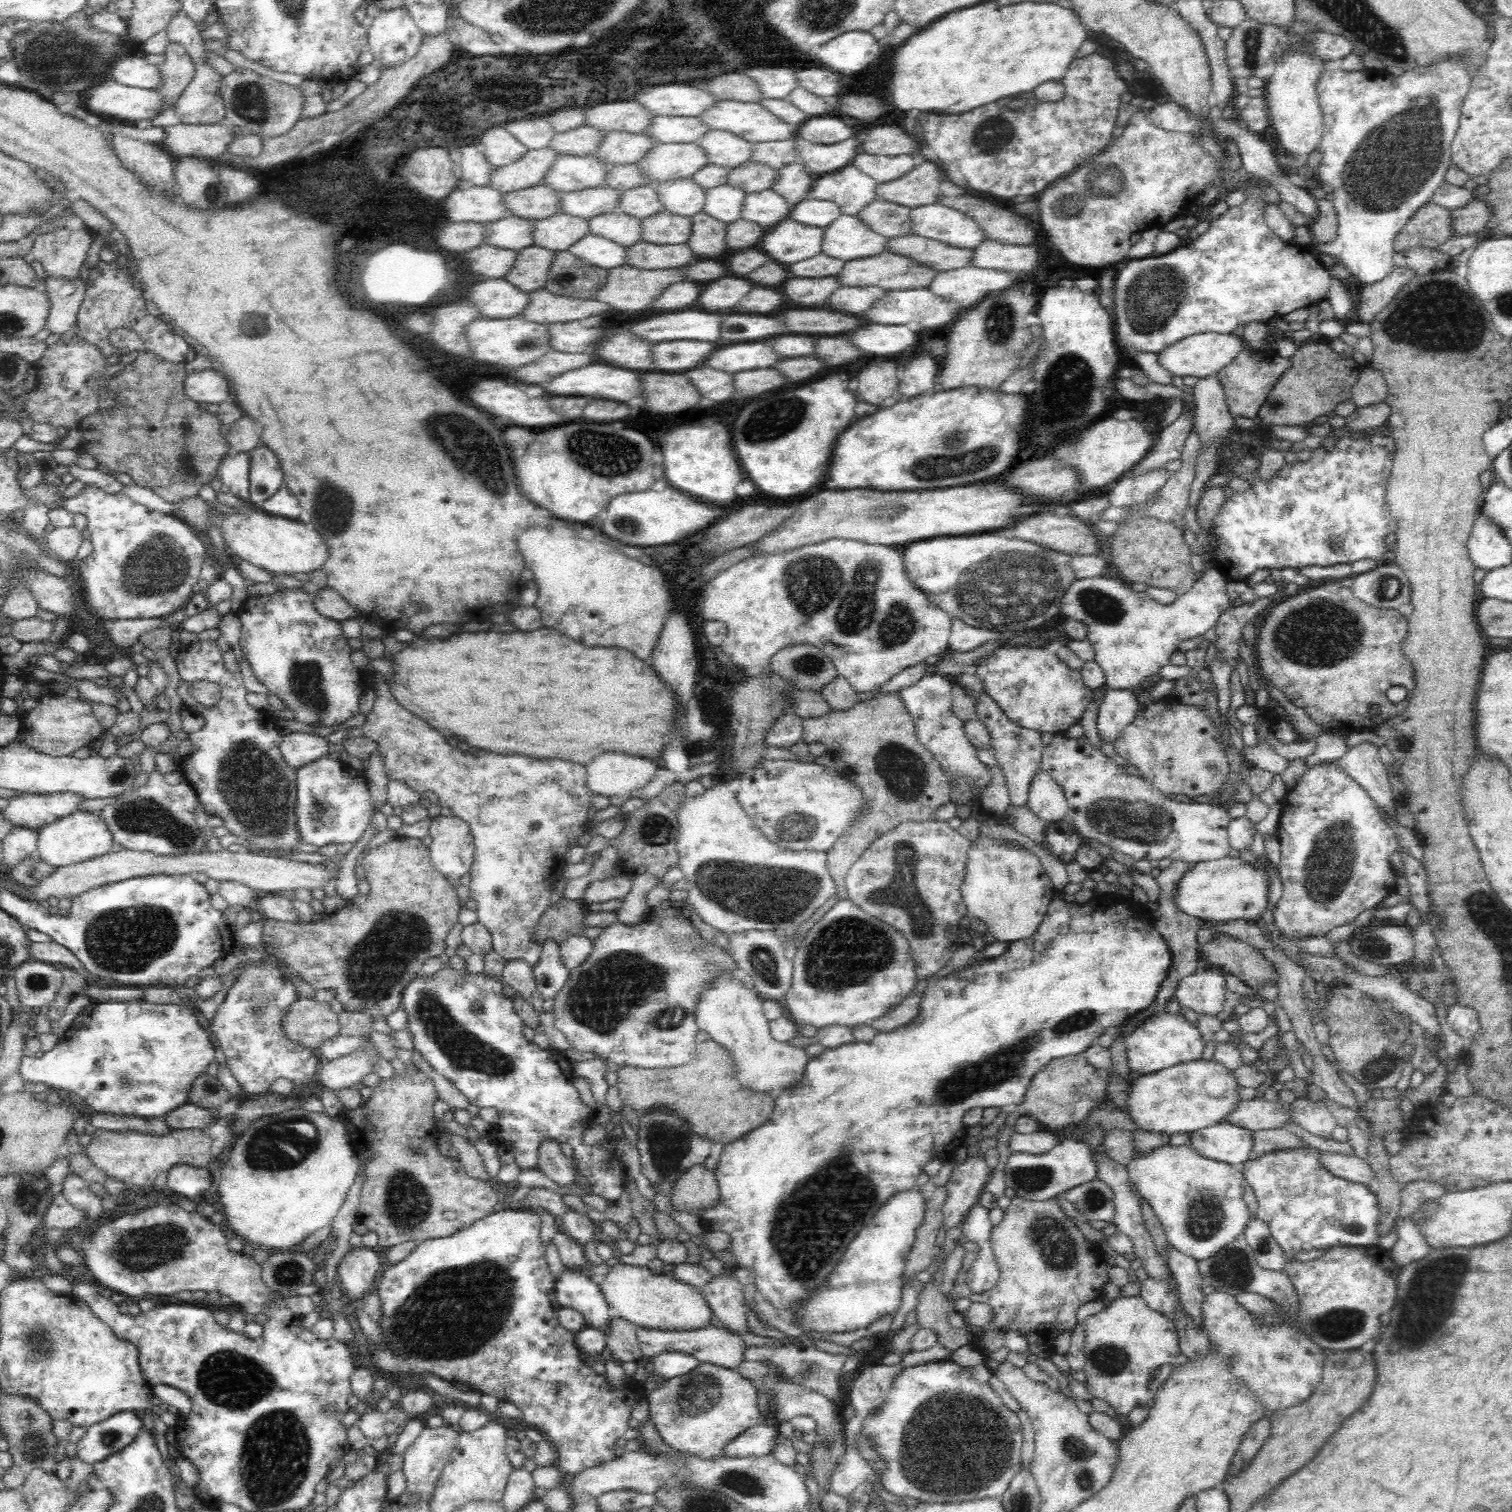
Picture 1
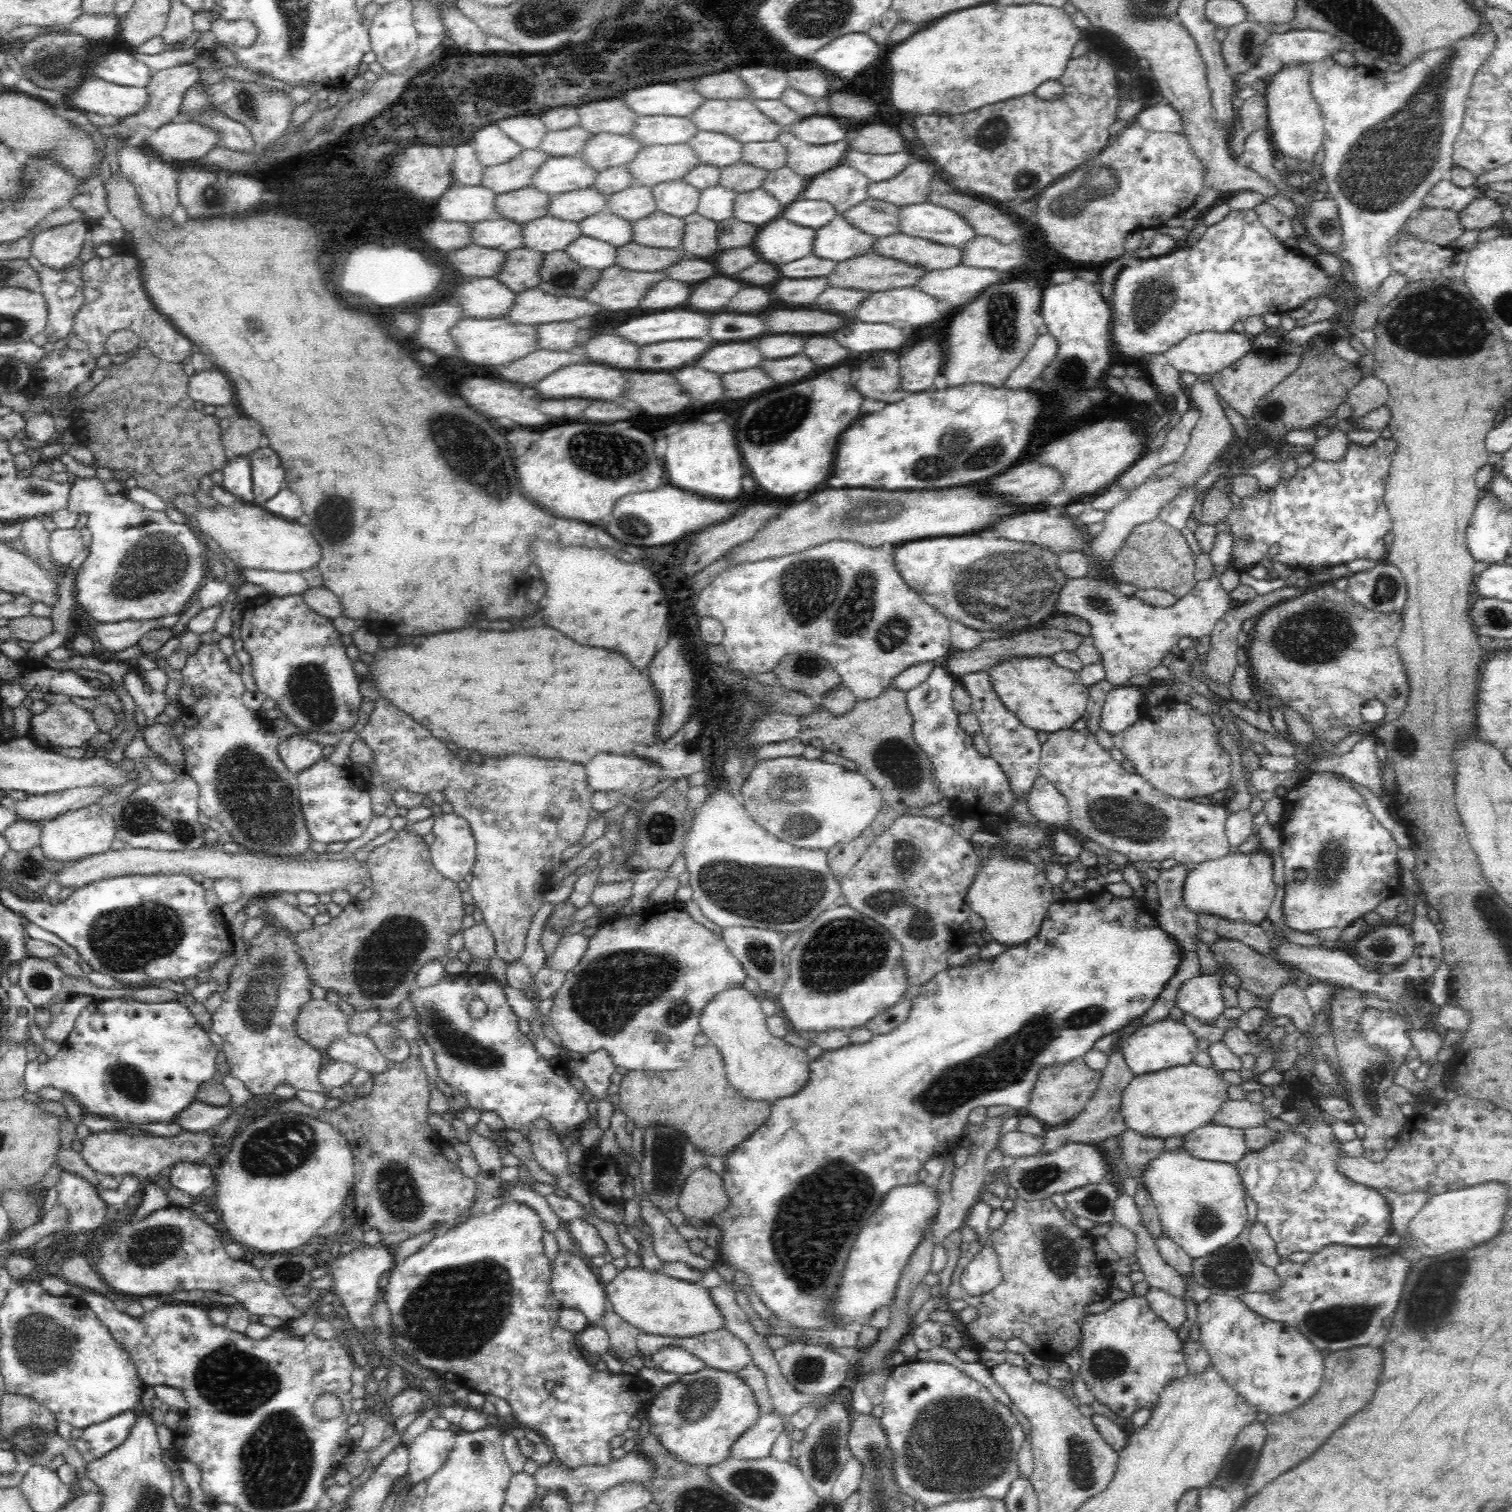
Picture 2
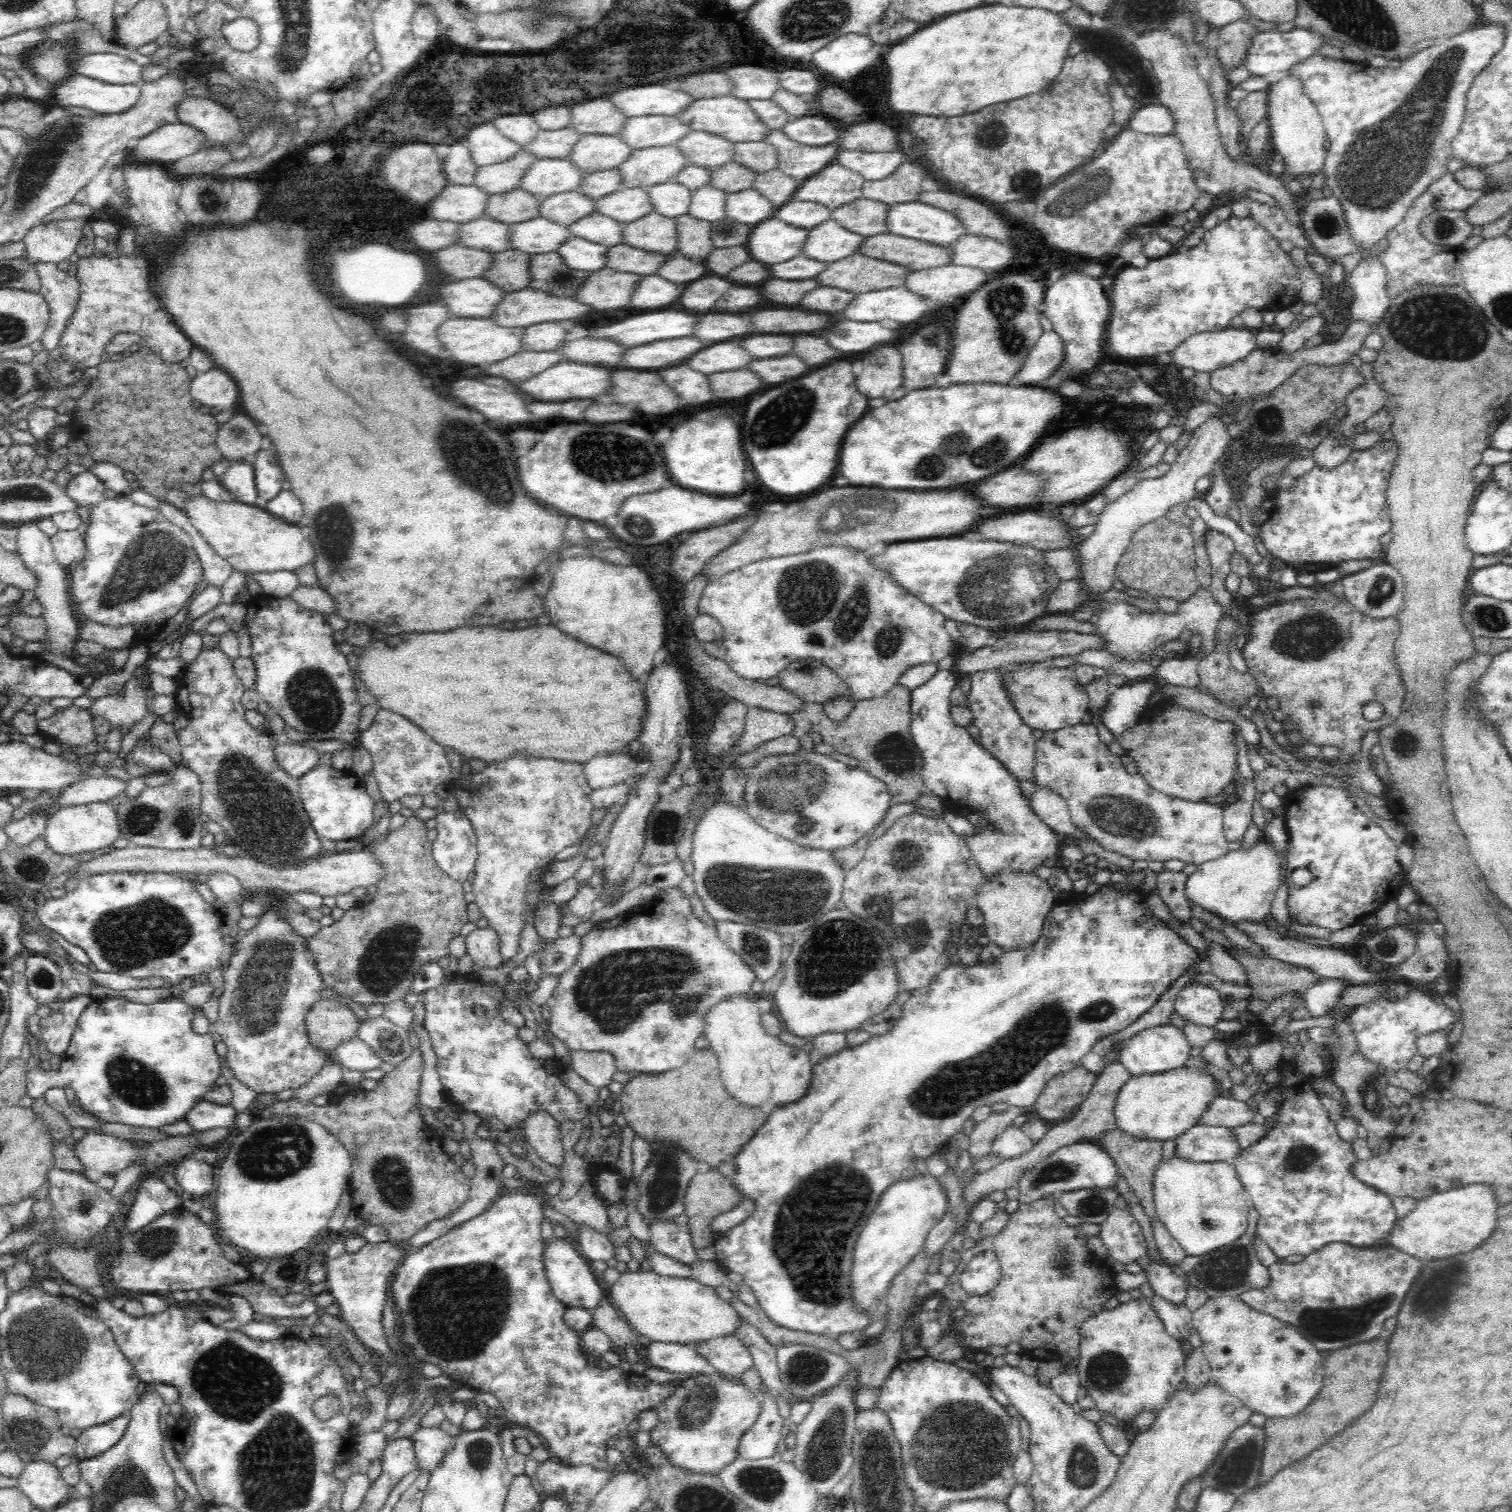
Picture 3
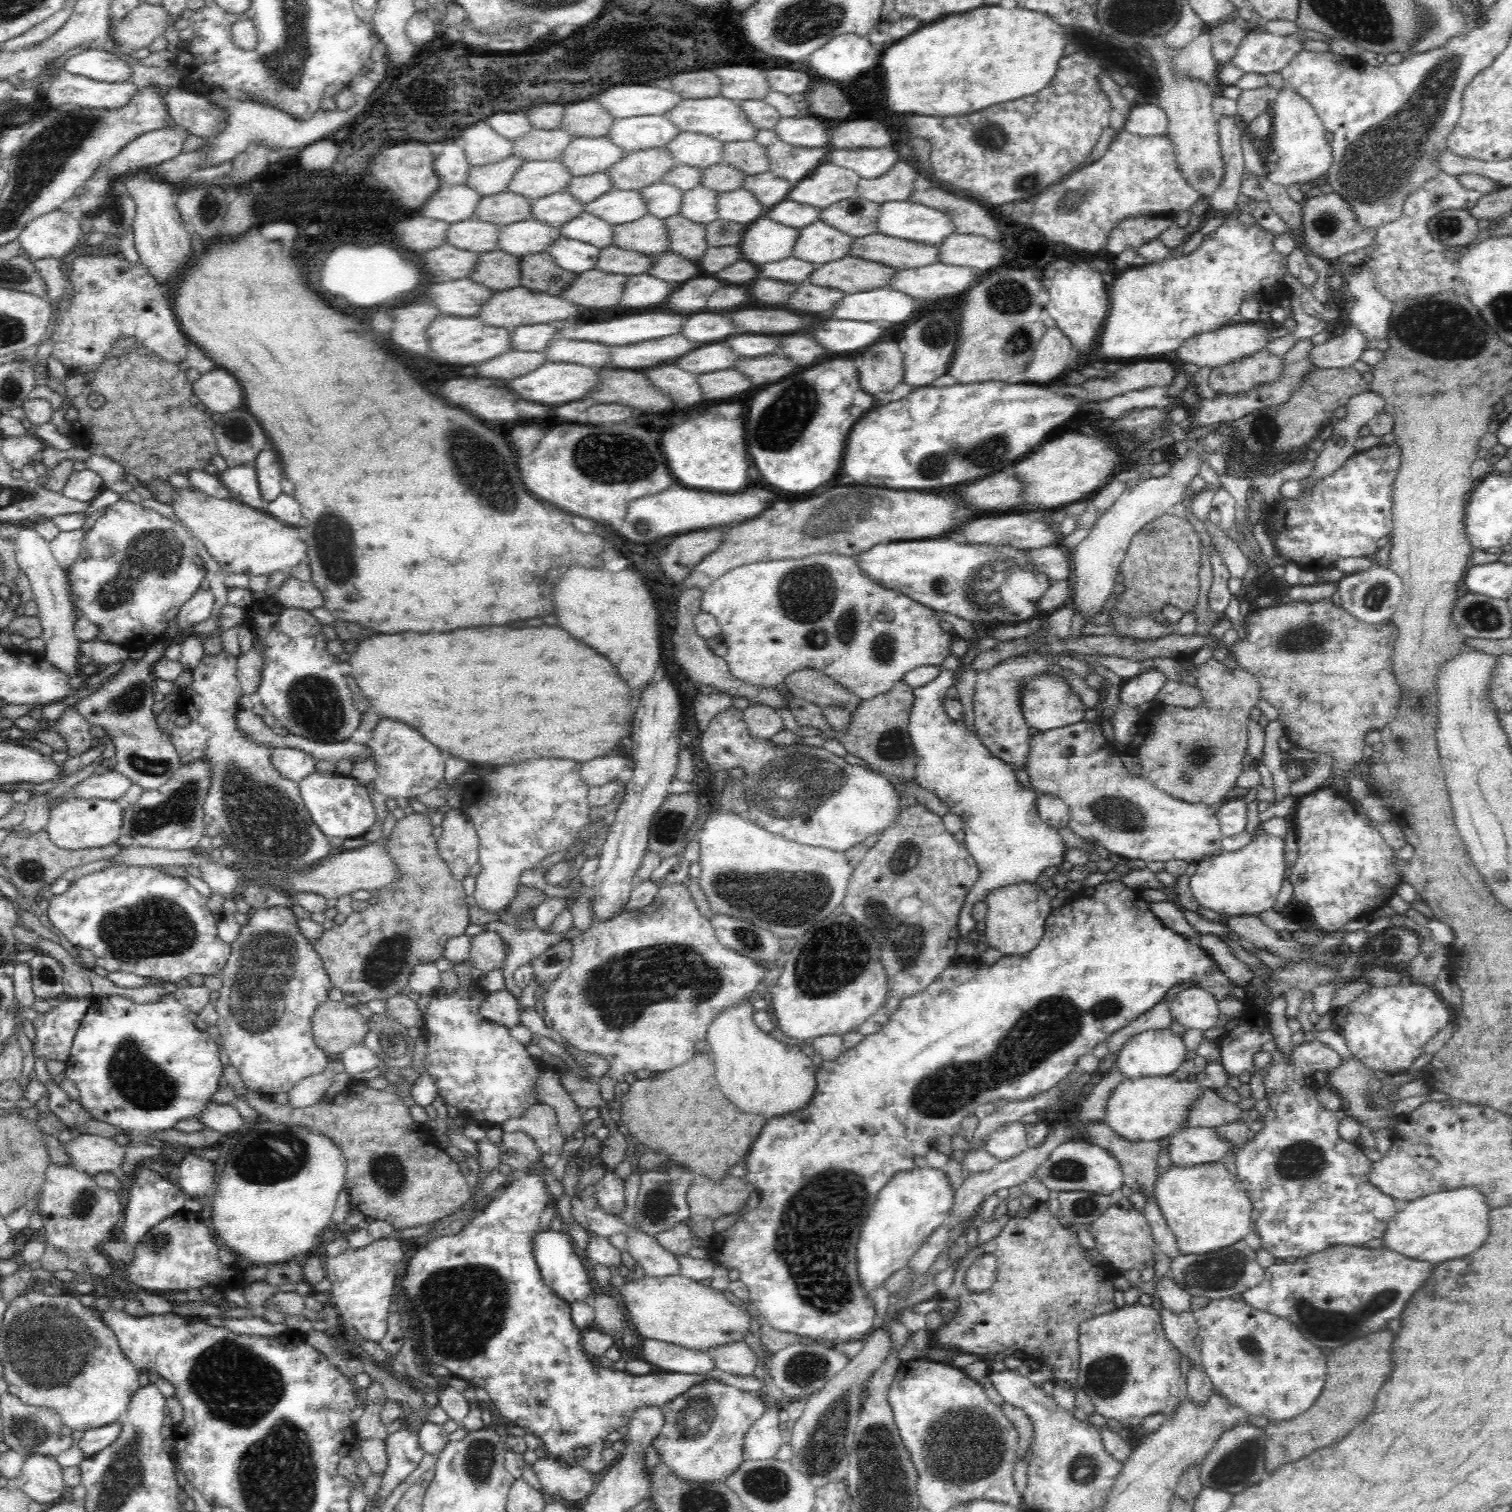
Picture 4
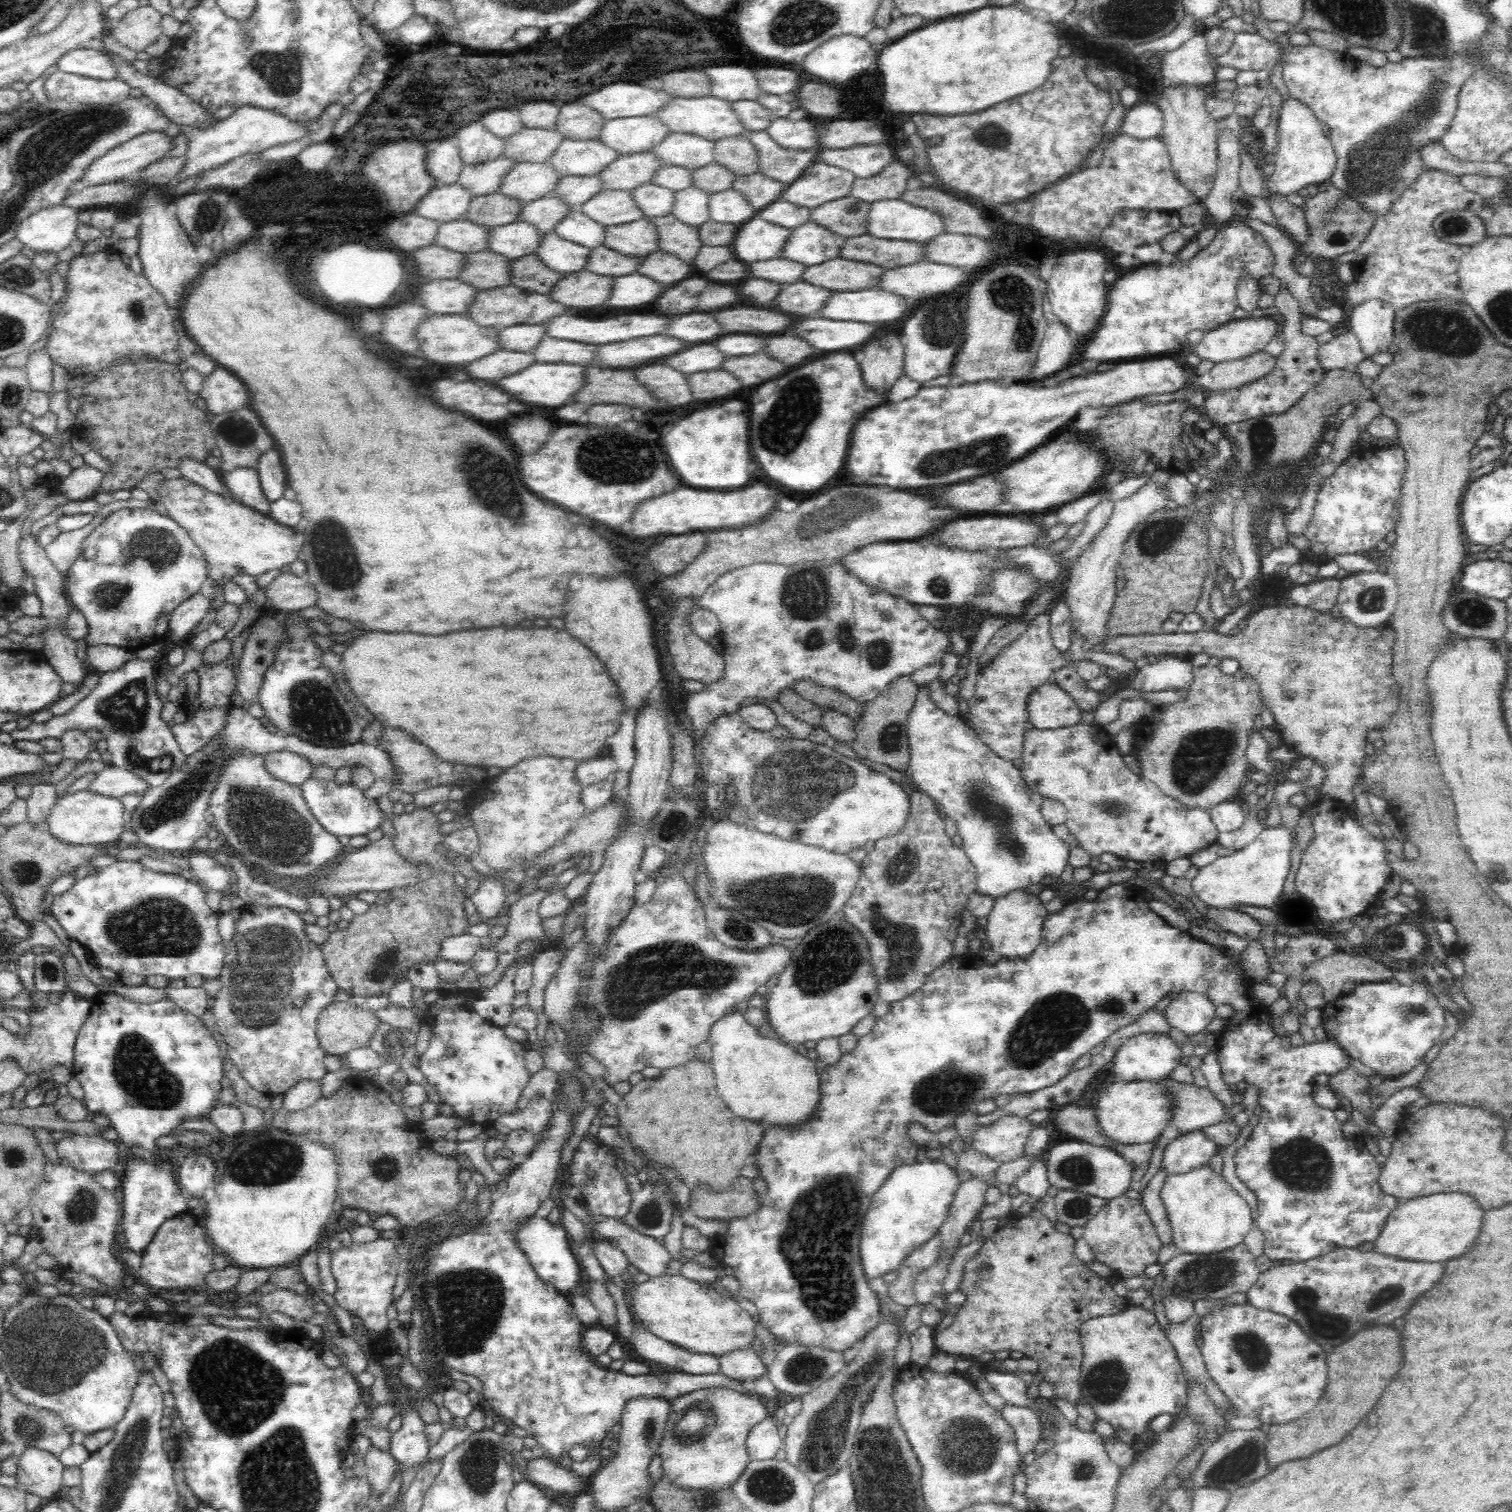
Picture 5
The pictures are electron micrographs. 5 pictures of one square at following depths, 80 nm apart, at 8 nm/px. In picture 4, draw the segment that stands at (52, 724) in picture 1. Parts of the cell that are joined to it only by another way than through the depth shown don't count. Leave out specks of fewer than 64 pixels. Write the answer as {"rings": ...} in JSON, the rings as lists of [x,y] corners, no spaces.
{"rings":[[[74,706],[66,710],[58,719],[58,733],[66,741],[66,754],[68,758],[82,756],[93,746],[93,737],[90,735],[91,727],[85,718],[80,717]]]}

